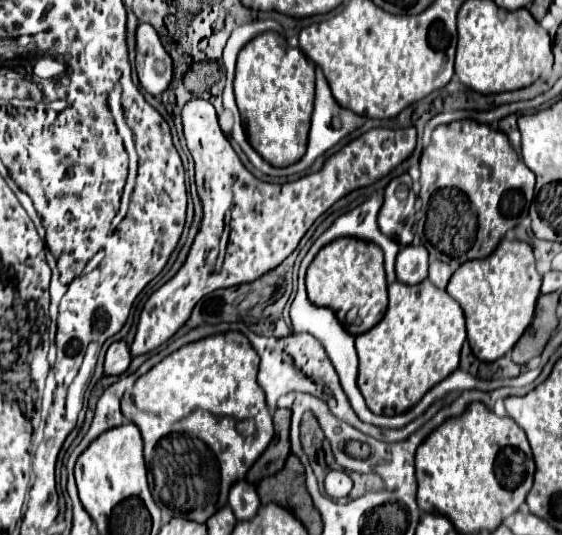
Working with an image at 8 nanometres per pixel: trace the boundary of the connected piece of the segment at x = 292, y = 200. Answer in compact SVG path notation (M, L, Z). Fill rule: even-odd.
M191 99L185 107L183 107L183 131L185 131L185 139L187 139L187 147L193 155L195 161L195 179L197 179L197 193L203 205L203 219L201 219L201 227L195 235L195 241L191 245L191 251L187 255L187 261L183 263L183 267L177 271L175 277L171 277L161 289L157 289L145 303L143 311L141 311L141 319L139 319L139 327L137 327L137 337L131 345L131 353L133 355L141 355L147 353L155 347L159 347L161 343L165 343L169 337L173 337L179 327L189 319L195 303L215 291L215 289L223 289L223 287L233 287L239 283L249 283L259 279L267 269L275 269L285 257L289 257L295 247L299 245L301 237L307 233L307 229L315 223L315 219L319 215L323 215L335 201L339 201L343 195L351 193L353 189L359 187L367 187L371 183L375 183L377 179L385 177L393 167L397 167L401 161L405 161L411 151L415 149L415 141L417 141L417 133L415 127L405 127L405 129L371 129L367 133L363 133L361 137L349 141L345 147L341 147L337 153L333 153L321 171L305 175L297 181L287 181L283 185L275 185L275 183L265 183L257 177L253 177L253 173L247 171L247 167L241 163L241 159L237 157L237 153L233 151L229 139L223 135L219 121L217 121L217 113L215 107L205 101L205 99ZM231 209L231 235L229 235L229 247L225 253L225 267L221 267L221 271L215 271L215 263L217 263L217 255L219 255L219 239L225 227L225 213Z

